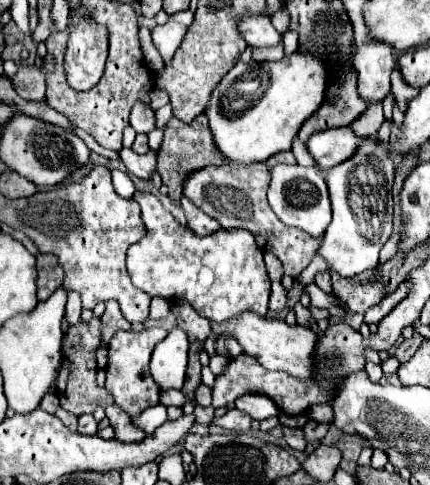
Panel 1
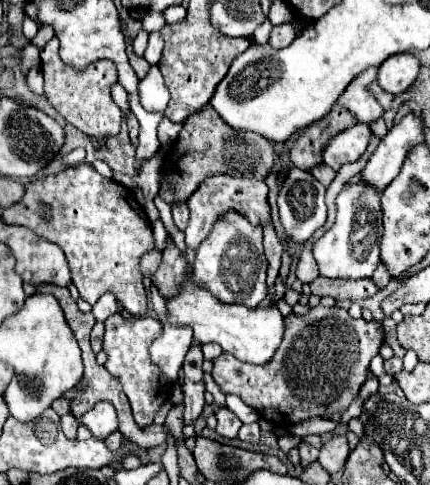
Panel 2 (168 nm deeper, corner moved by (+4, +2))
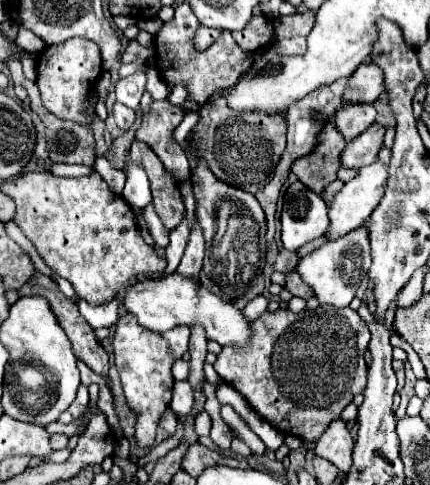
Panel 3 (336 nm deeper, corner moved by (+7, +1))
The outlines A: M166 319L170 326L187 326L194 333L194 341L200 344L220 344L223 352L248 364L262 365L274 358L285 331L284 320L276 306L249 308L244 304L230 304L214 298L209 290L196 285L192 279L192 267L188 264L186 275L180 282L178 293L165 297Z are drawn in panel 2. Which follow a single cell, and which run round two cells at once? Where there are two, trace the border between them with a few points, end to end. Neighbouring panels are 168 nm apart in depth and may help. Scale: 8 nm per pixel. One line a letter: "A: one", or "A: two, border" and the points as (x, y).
A: one

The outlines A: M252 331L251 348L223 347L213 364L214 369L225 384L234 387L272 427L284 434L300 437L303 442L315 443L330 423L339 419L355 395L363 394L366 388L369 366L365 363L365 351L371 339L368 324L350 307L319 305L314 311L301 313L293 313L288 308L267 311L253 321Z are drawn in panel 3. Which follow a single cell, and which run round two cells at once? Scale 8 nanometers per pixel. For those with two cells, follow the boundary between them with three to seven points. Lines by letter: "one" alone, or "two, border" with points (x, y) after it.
A: one

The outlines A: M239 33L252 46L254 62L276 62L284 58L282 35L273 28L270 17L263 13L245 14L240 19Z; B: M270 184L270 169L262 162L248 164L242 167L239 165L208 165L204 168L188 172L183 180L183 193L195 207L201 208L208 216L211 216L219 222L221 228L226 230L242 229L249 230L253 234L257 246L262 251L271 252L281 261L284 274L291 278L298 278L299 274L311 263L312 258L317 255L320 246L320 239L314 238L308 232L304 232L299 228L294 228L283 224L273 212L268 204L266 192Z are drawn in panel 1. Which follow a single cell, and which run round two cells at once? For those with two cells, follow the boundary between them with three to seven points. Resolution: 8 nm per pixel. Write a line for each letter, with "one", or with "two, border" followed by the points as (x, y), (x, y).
A: two, border (281, 43), (271, 47), (252, 48)
B: one

